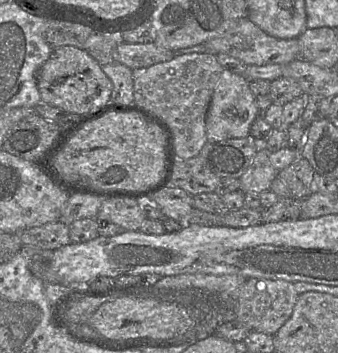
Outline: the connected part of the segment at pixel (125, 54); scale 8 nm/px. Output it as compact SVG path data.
M154 41L148 43L122 42L113 51L114 62L119 62L132 70L169 61L173 57L173 51L157 45Z

